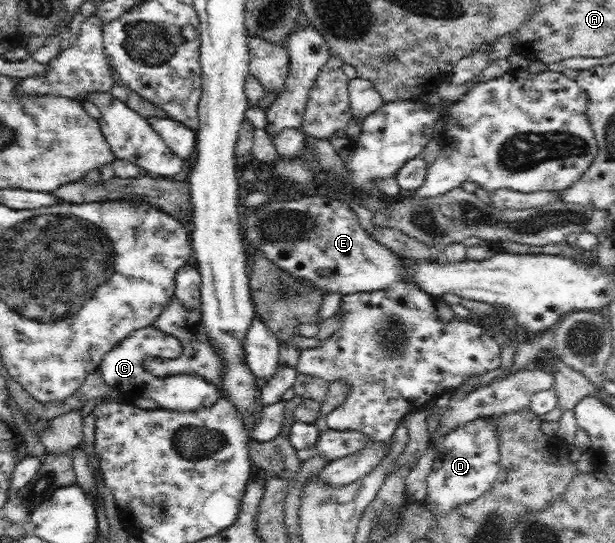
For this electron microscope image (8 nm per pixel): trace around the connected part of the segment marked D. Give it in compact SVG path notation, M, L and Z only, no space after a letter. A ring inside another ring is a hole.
M474 419L444 436L443 443L438 446L438 453L434 459L432 472L427 477L428 488L425 504L436 512L448 513L464 503L472 503L480 495L487 492L498 479L501 462L500 445L498 444L498 434L495 425L487 419Z

